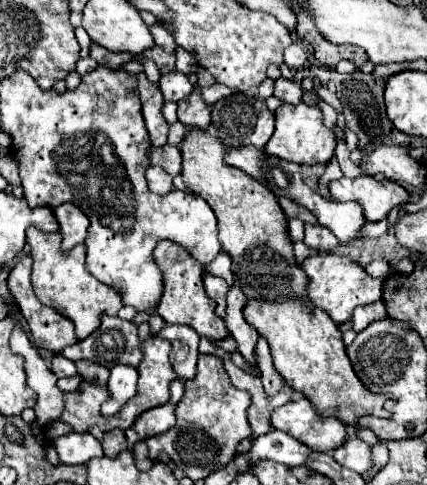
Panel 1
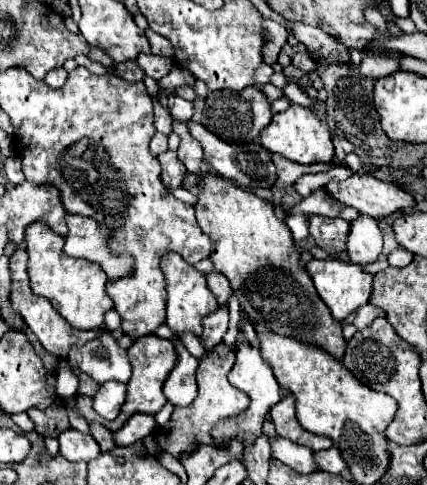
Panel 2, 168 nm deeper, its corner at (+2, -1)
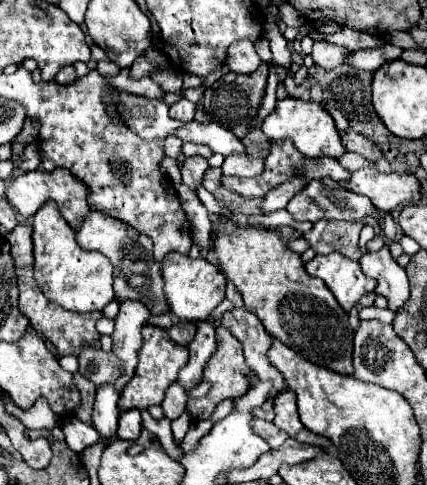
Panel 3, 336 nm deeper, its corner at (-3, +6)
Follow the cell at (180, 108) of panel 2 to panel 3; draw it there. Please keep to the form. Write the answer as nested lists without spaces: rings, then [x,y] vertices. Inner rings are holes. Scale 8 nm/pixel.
[[[182,98],[174,106],[170,106],[170,116],[180,122],[190,122],[194,118],[194,110],[196,110],[196,106],[192,102],[188,102],[186,98]]]

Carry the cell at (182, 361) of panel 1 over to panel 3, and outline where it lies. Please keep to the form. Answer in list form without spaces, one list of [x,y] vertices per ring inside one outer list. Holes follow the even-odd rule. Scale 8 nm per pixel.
[[[170,384],[170,388],[166,390],[166,396],[164,396],[164,402],[160,404],[162,410],[164,410],[164,416],[172,422],[176,420],[184,408],[186,408],[186,400],[188,400],[188,392],[180,386],[180,384]]]

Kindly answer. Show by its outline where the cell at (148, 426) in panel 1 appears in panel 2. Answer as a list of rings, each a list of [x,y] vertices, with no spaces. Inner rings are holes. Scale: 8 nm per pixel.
[[[137,413],[125,423],[125,427],[115,431],[113,437],[115,437],[117,445],[133,445],[135,441],[151,435],[155,429],[157,429],[157,421],[153,415]]]

